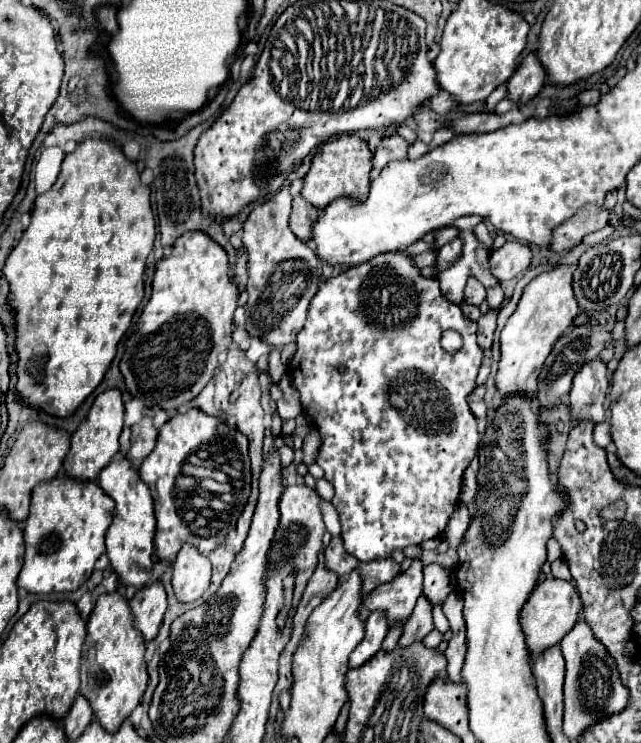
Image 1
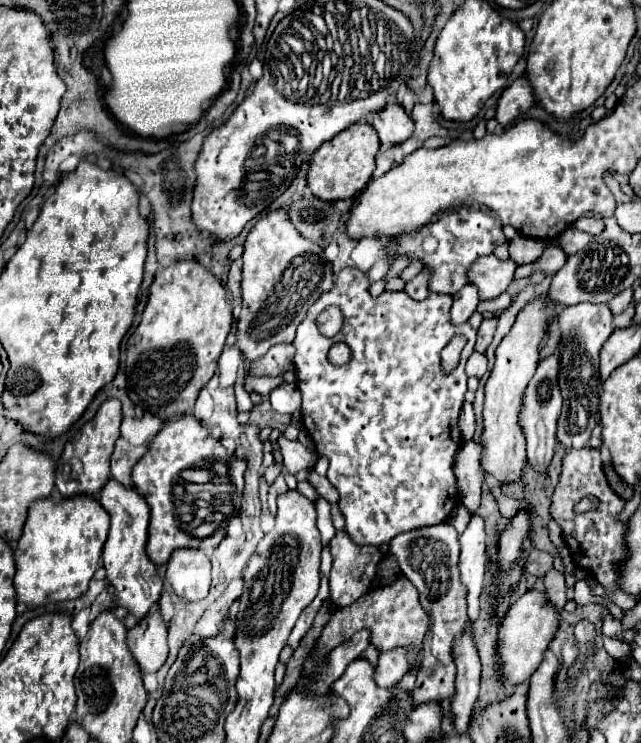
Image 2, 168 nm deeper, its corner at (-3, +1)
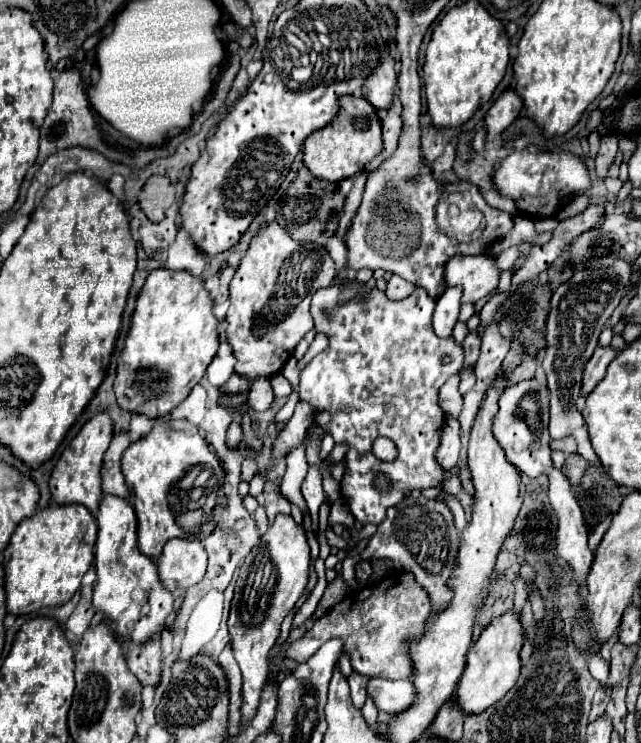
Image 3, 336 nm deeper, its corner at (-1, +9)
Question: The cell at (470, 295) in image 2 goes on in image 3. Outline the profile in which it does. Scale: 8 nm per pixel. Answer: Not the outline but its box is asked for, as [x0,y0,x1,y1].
[433,288,461,338]

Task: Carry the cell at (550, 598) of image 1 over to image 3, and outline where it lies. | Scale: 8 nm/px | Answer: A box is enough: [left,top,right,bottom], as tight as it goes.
[453,610,523,716]

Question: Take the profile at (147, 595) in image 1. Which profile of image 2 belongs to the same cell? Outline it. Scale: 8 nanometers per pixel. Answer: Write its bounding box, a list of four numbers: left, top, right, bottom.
[127,610,167,674]

